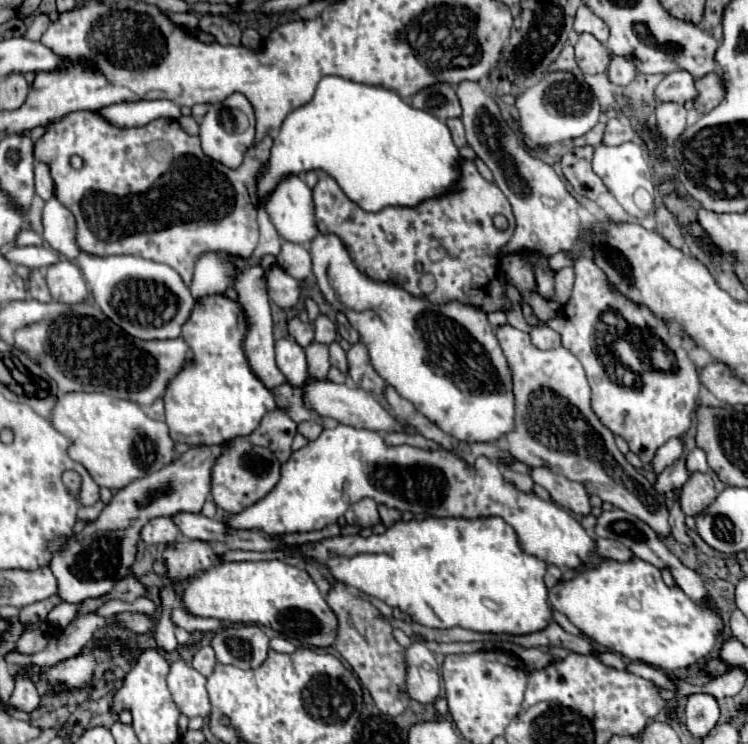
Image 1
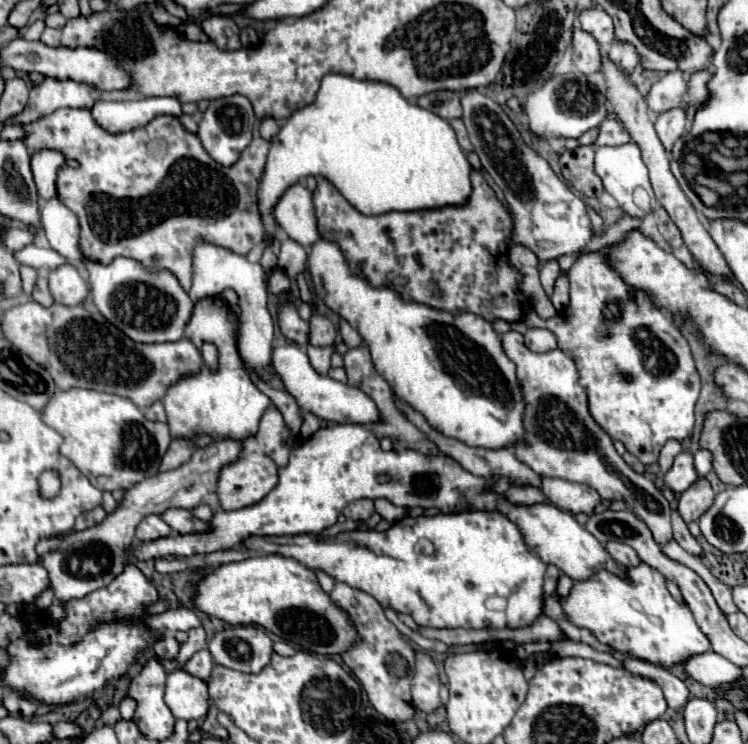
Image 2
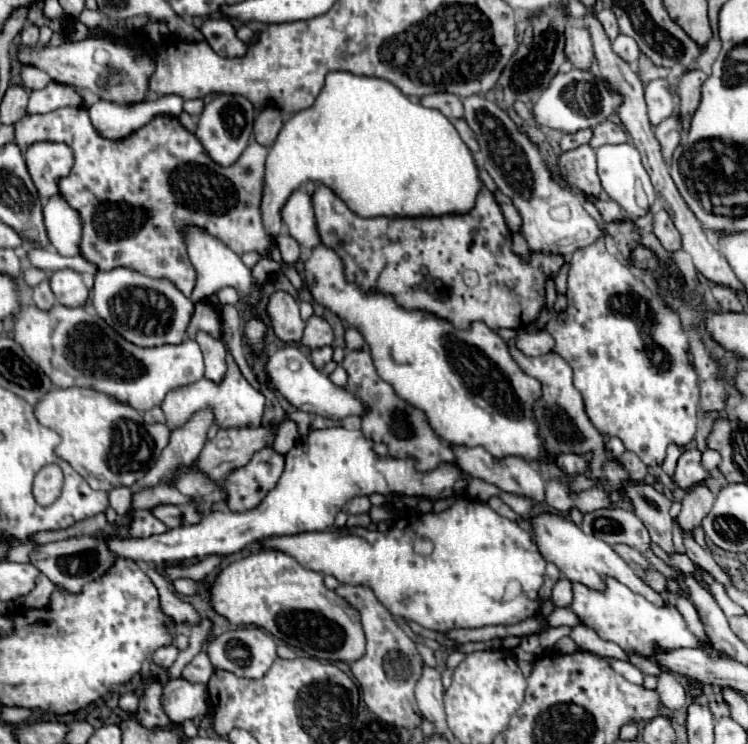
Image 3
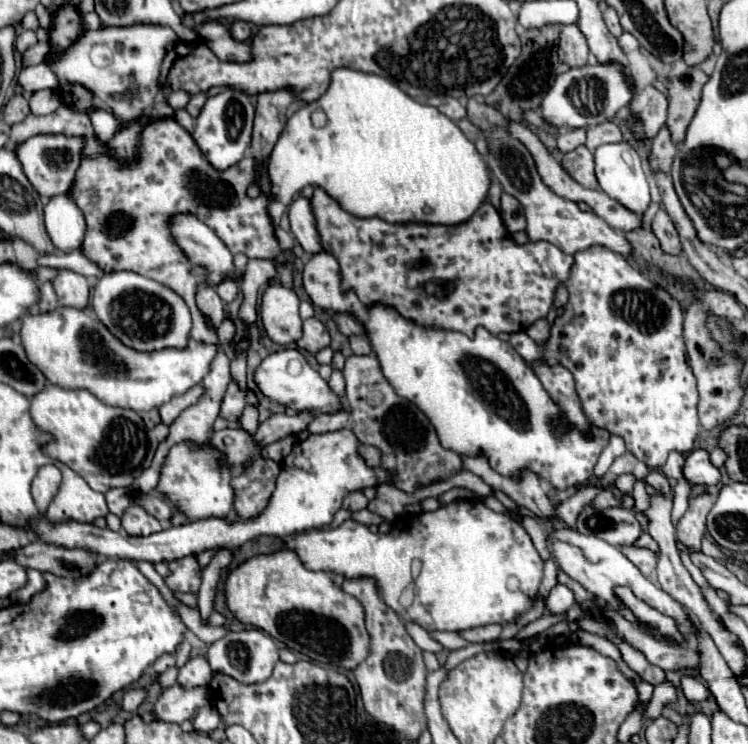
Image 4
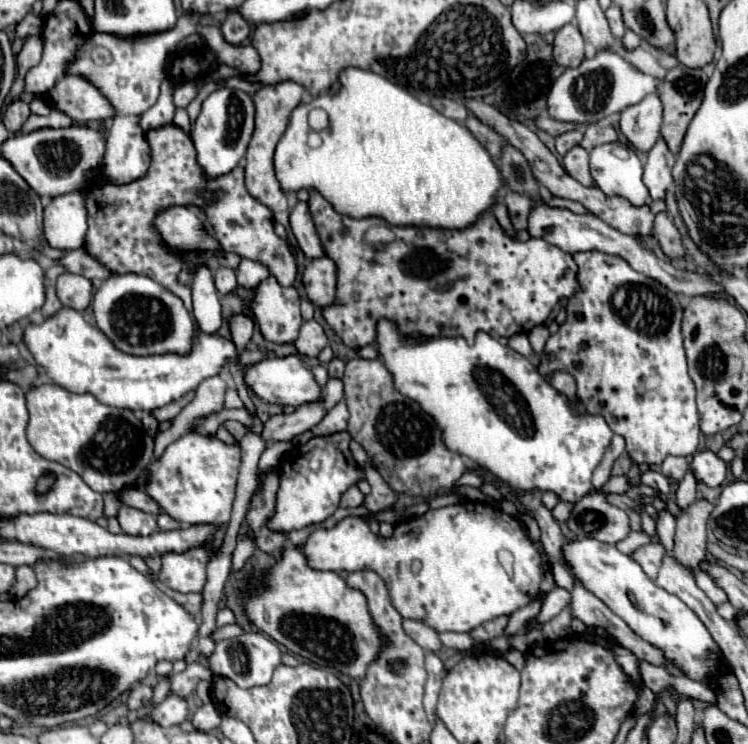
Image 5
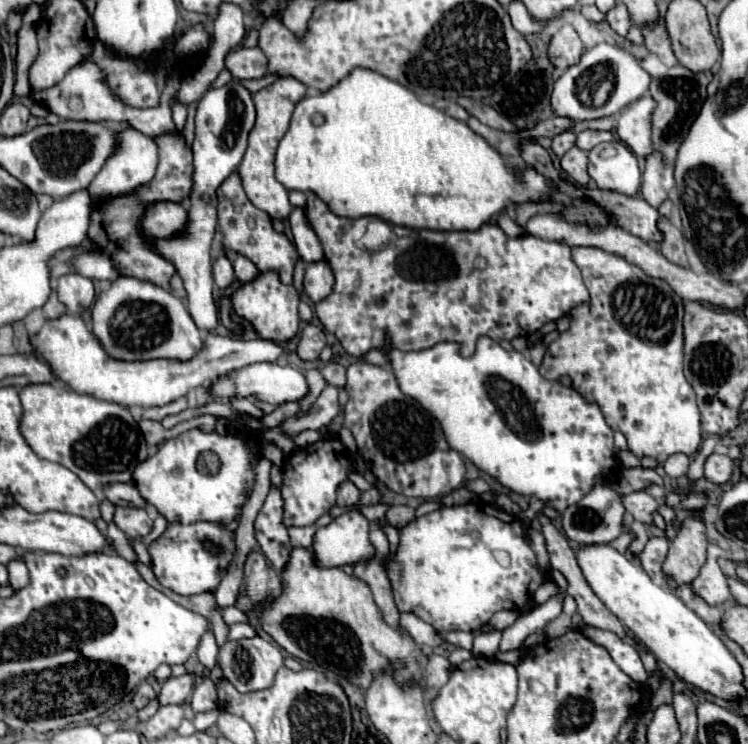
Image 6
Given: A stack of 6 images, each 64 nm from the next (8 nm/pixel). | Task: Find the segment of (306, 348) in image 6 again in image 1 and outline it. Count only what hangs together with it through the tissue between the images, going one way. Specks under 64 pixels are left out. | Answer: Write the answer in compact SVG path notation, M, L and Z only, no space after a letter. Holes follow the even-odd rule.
M320 314L314 324L314 330L316 330L316 342L320 344L332 344L336 340L336 324L328 316Z

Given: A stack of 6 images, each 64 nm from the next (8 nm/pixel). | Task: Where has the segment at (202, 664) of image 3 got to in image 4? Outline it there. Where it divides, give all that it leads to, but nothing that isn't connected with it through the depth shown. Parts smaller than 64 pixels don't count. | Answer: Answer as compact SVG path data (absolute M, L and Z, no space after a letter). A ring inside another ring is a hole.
M196 656L190 658L178 674L178 684L182 684L184 688L192 688L192 686L206 686L212 680L212 668L208 664L208 660L204 656Z

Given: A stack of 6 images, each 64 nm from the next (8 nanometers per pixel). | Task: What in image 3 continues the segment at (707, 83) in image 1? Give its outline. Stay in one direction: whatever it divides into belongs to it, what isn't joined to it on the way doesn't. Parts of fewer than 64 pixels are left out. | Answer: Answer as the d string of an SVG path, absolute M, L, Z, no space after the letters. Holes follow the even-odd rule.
M690 70L686 72L680 82L680 116L684 122L684 128L688 128L688 122L692 120L698 104L700 104L700 88L706 80L706 74L702 70Z

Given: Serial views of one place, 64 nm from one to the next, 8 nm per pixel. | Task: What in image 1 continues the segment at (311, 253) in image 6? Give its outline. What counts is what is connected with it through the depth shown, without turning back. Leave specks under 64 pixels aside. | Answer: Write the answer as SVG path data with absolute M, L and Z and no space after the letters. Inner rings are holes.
M290 174L284 180L280 180L276 184L276 188L262 200L260 204L266 214L270 216L274 228L278 230L278 234L286 240L286 242L294 242L294 244L304 244L310 242L316 234L318 228L314 224L314 202L312 202L312 190L306 186L306 182L298 176L298 174Z

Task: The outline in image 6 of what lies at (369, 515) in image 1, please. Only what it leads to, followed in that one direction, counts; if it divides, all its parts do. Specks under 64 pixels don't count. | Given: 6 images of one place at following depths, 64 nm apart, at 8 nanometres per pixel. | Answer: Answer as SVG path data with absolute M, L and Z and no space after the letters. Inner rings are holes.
M346 480L346 484L340 484L340 488L338 488L338 506L340 508L352 508L358 504L358 500L360 500L360 490L350 480Z

